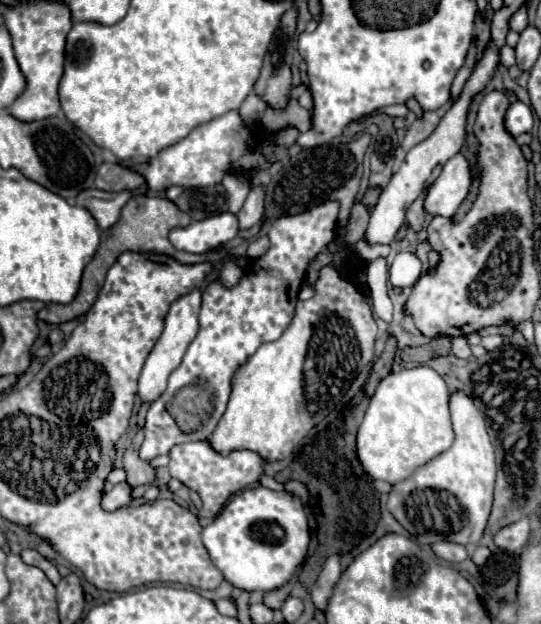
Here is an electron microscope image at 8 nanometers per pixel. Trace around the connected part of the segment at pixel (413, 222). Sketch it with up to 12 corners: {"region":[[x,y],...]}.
{"region":[[422,193],[408,209],[408,225],[420,233],[424,229]]}

